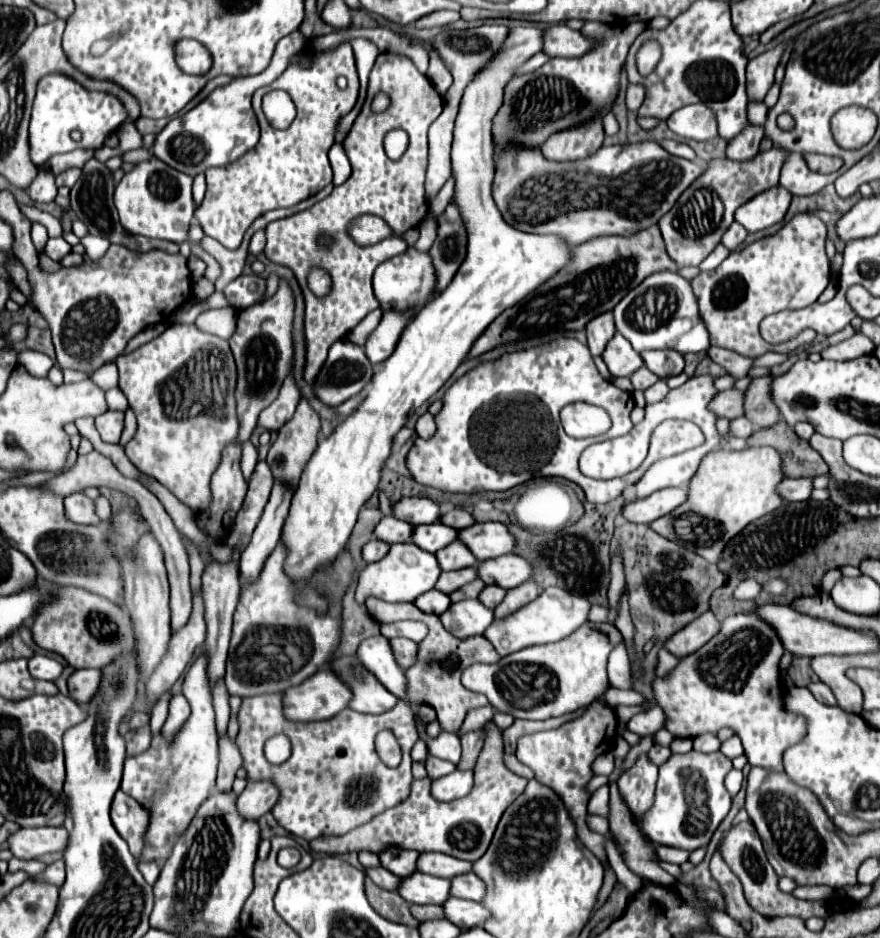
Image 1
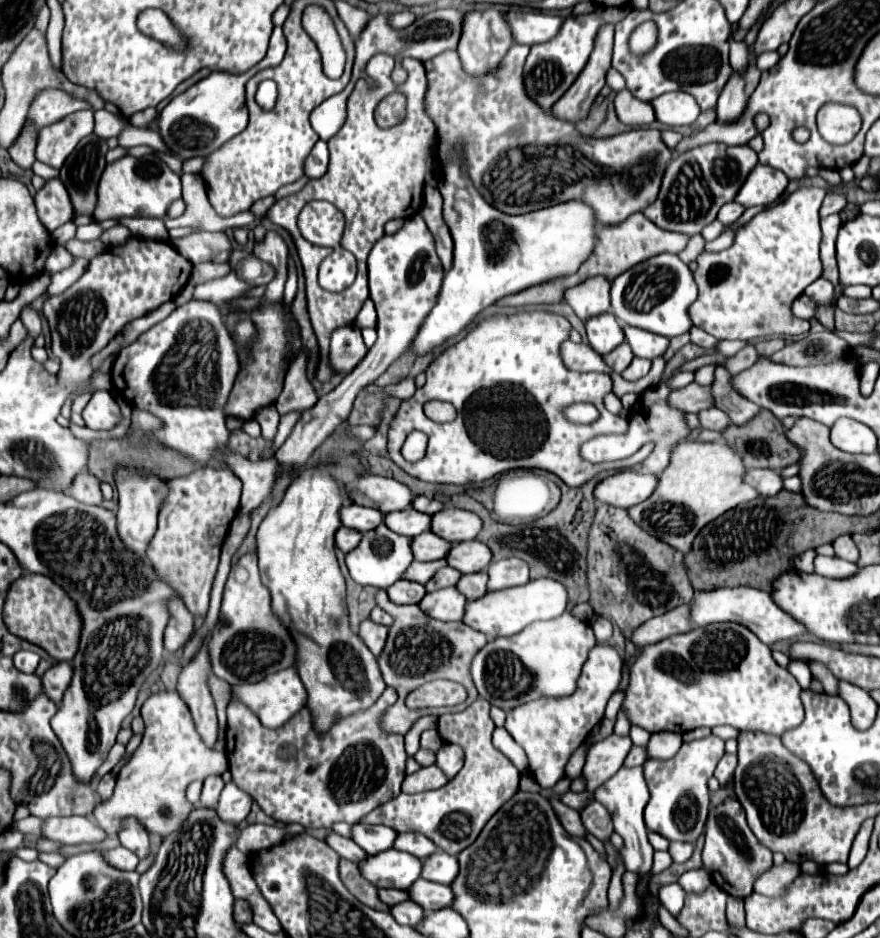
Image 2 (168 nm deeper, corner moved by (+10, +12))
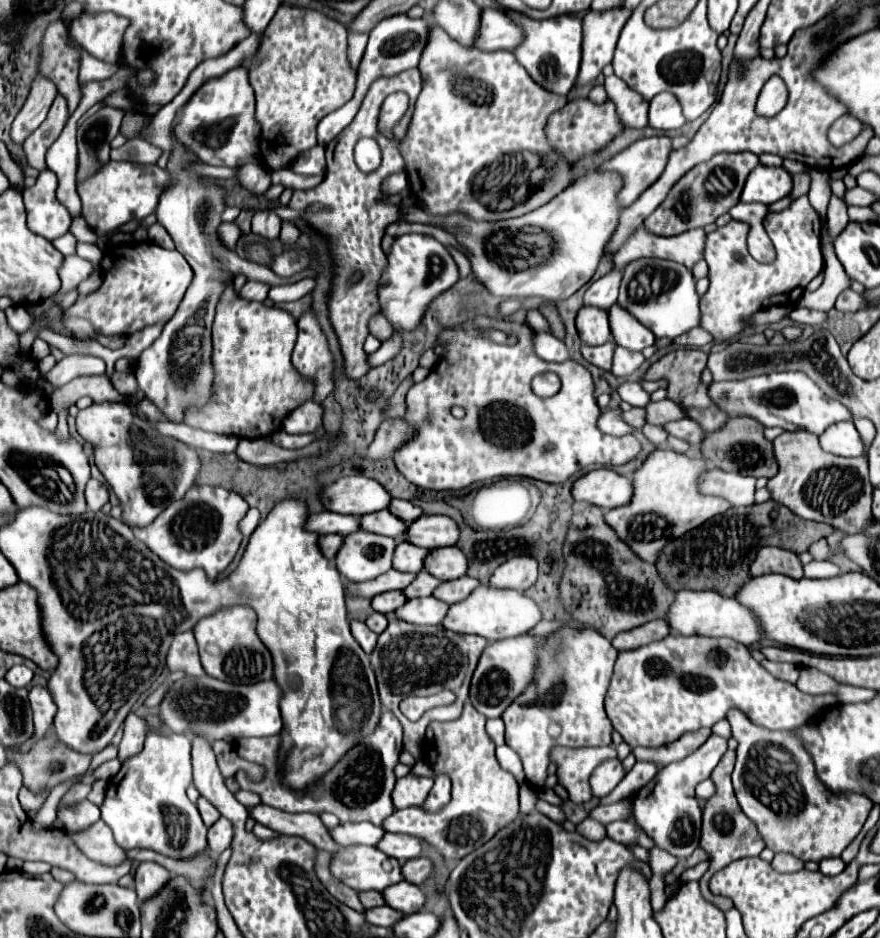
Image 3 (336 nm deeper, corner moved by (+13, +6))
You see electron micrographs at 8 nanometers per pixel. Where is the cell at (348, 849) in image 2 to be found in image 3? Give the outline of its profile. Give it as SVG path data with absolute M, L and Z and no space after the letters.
M257 804L253 808L247 808L249 816L253 816L255 822L271 828L277 834L287 834L287 836L301 836L307 842L311 842L319 850L327 852L337 852L339 846L333 842L329 836L327 828L321 824L321 818L317 814L289 814L277 808L271 808L267 804Z

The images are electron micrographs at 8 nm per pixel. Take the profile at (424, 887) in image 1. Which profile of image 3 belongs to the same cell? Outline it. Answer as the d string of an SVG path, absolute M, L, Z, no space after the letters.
M361 844L335 852L329 868L337 880L357 892L383 892L387 886L403 880L399 860L383 854L377 848L363 848Z

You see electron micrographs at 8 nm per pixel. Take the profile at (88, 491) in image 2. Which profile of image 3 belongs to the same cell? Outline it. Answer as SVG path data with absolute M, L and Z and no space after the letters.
M91 478L91 480L87 482L87 488L85 488L85 498L87 498L89 510L97 512L97 510L101 510L101 506L103 506L105 502L109 502L109 490L107 490L107 486L105 486L103 482Z

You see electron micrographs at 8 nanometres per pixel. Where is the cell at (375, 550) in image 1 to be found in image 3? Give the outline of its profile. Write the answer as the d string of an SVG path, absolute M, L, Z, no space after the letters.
M327 534L327 536L319 536L319 550L323 552L323 556L327 556L329 560L335 558L337 550L341 548L343 538L337 534Z

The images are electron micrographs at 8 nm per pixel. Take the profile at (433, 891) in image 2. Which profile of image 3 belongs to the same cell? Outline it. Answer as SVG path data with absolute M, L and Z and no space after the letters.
M405 880L387 888L387 892L383 892L383 898L385 898L387 906L391 906L393 910L397 910L405 916L413 914L413 912L419 912L425 904L425 896L419 890L419 886L415 886L411 882L405 882Z

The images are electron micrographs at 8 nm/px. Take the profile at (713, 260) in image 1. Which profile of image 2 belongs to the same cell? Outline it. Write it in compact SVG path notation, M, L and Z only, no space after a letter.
M714 220L712 224L708 224L708 226L702 230L702 236L704 236L706 242L712 242L712 240L716 240L716 238L722 234L722 230L724 230L724 226L722 226L718 220Z

